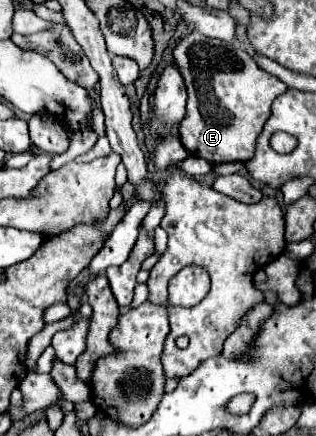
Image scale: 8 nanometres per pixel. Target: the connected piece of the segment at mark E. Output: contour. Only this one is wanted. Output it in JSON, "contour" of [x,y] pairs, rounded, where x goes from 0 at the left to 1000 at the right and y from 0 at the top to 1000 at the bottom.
{"contour":[[[604,73],[547,115],[547,133],[592,193],[592,257],[566,284],[585,344],[668,376],[782,372],[807,358],[813,317],[851,275],[864,225],[915,206],[877,174],[820,156],[763,110]]]}

